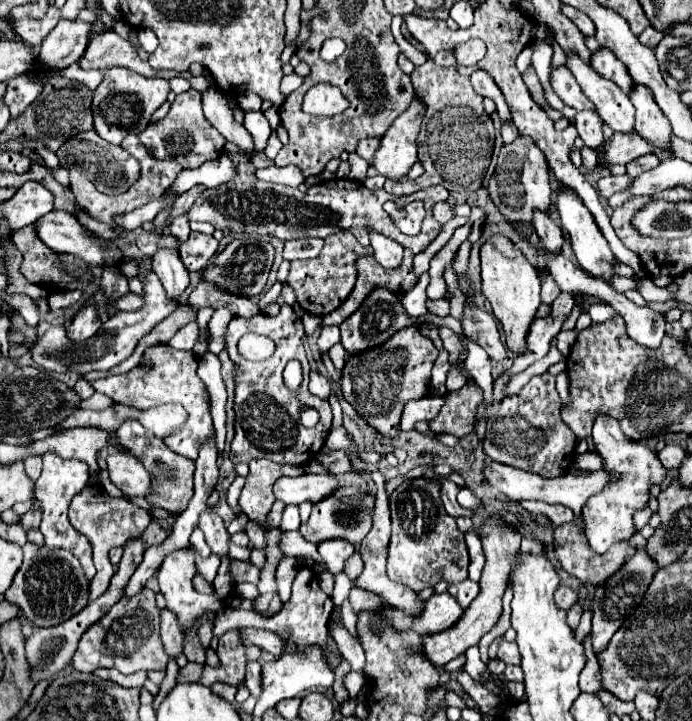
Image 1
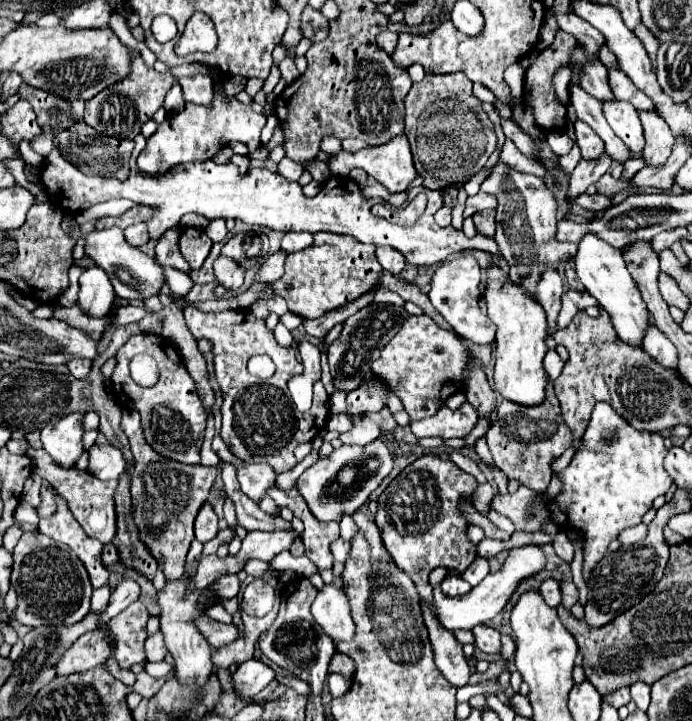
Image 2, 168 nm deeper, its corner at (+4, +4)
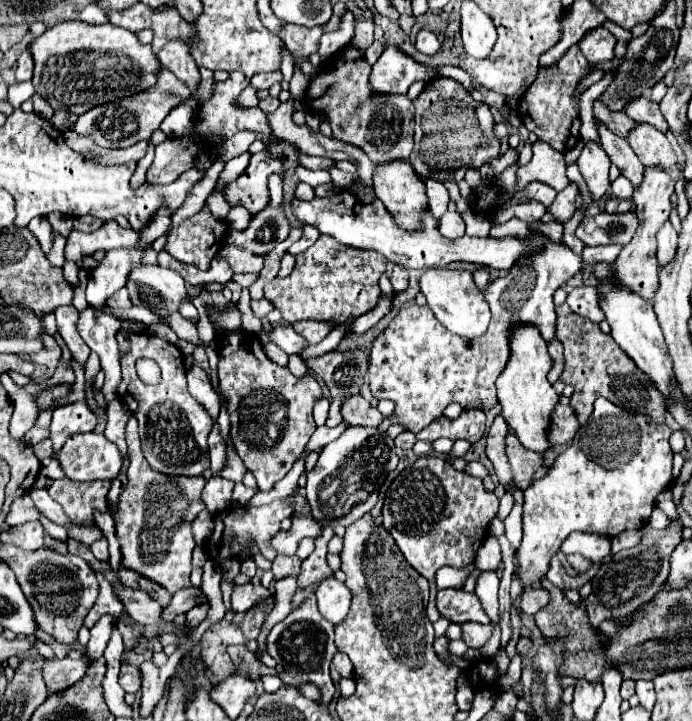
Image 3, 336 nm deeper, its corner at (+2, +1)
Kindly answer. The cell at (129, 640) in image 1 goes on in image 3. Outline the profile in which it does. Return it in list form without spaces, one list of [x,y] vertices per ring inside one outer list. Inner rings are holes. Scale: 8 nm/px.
[[[85,657],[81,659],[53,659],[43,667],[43,679],[47,683],[49,691],[63,691],[77,683],[89,669],[89,661]]]

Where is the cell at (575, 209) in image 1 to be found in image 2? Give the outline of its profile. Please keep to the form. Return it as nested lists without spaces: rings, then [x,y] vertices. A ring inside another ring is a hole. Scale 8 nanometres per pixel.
[[[593,234],[583,236],[583,240],[579,242],[575,266],[577,266],[577,276],[583,282],[585,290],[609,314],[619,340],[623,340],[625,344],[629,344],[633,348],[641,348],[641,340],[649,328],[649,310],[641,298],[641,292],[639,292],[635,280],[631,278],[631,274],[625,266],[621,250],[609,246],[605,240],[601,240]]]

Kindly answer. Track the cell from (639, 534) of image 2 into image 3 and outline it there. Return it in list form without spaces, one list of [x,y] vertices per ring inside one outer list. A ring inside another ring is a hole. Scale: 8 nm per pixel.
[[[637,529],[637,531],[625,531],[625,533],[621,533],[621,535],[617,535],[617,537],[611,539],[611,543],[613,543],[613,553],[617,553],[617,551],[621,551],[621,549],[635,547],[639,541],[641,541],[641,531],[639,531],[639,529]]]

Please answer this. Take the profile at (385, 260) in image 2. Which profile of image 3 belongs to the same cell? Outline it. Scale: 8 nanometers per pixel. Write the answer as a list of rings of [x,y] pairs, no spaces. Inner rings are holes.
[[[393,265],[393,271],[391,271],[391,283],[393,283],[393,289],[395,291],[403,291],[407,287],[407,269],[399,267],[399,265]]]

